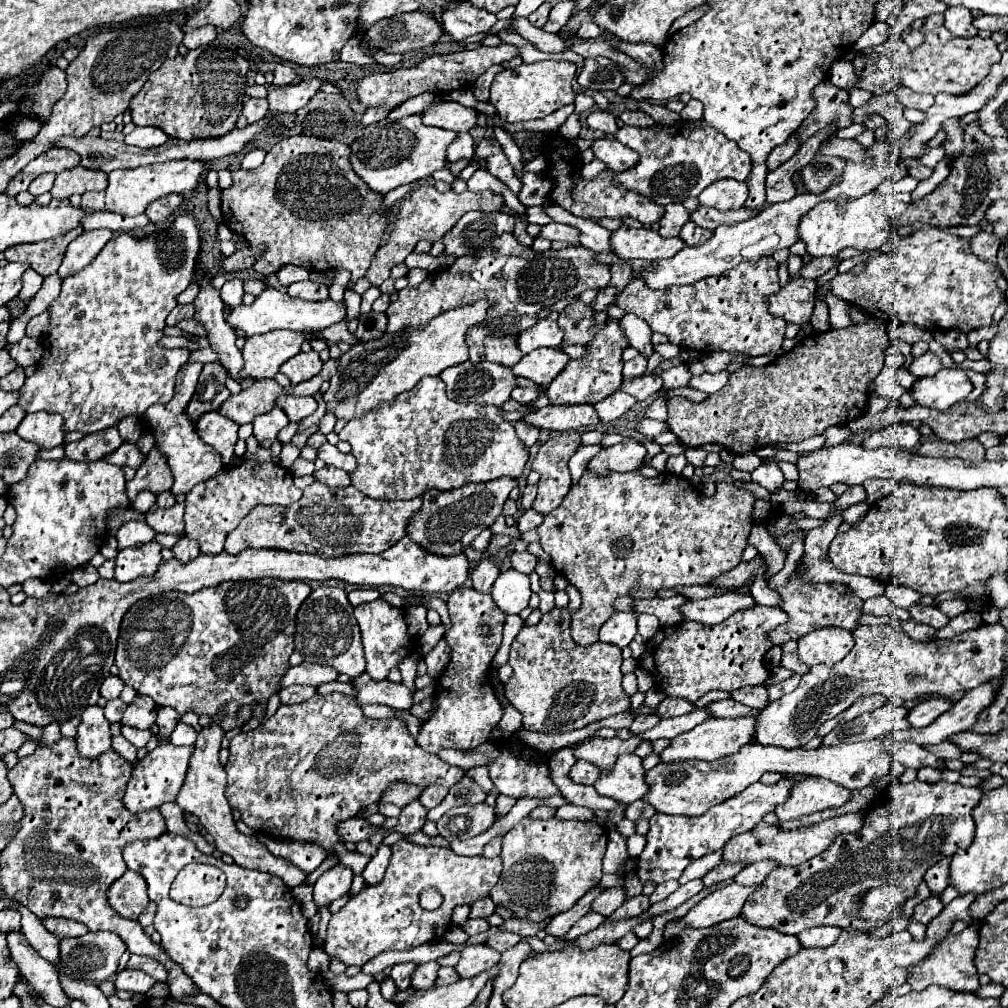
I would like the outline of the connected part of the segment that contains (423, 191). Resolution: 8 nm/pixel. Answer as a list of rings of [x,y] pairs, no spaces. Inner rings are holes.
[[[423,183],[419,185],[417,189],[413,189],[409,193],[407,199],[401,201],[399,205],[399,211],[395,213],[395,219],[393,219],[393,225],[391,225],[391,235],[389,239],[377,249],[373,261],[371,261],[371,267],[369,271],[365,273],[365,279],[379,287],[387,277],[389,277],[389,271],[393,265],[397,263],[403,263],[405,257],[415,249],[415,245],[425,239],[429,243],[435,243],[439,241],[453,225],[455,221],[465,215],[467,211],[497,211],[499,207],[503,205],[503,199],[491,191],[483,191],[483,193],[471,193],[471,191],[465,191],[465,193],[455,193],[455,191],[445,191],[445,193],[439,193],[431,183]]]

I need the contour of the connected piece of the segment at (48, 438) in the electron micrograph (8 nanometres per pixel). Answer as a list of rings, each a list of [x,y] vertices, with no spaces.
[[[29,413],[19,423],[17,431],[25,441],[37,443],[41,449],[53,449],[63,443],[63,417],[57,413]]]

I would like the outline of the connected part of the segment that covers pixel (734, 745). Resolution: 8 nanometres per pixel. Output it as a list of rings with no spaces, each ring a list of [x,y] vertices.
[[[735,717],[735,719],[707,719],[689,733],[683,733],[671,741],[671,745],[661,753],[661,759],[667,761],[685,761],[685,759],[701,759],[701,761],[715,761],[719,757],[737,753],[743,745],[753,741],[757,717]]]

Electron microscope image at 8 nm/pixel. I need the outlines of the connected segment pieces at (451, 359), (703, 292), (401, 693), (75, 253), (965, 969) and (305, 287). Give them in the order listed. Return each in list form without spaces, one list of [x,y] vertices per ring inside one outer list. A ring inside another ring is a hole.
[[[477,299],[433,317],[421,329],[401,329],[397,333],[385,333],[375,341],[359,341],[339,357],[339,369],[331,379],[329,391],[323,393],[327,411],[347,421],[361,417],[379,403],[391,403],[399,393],[413,389],[421,377],[439,375],[447,367],[465,363],[469,359],[465,335],[473,325],[481,325],[491,305],[487,299]]]
[[[761,257],[757,263],[741,263],[721,277],[709,277],[693,285],[669,287],[663,291],[653,291],[641,279],[635,279],[619,293],[615,303],[627,313],[643,317],[651,331],[663,333],[671,339],[671,343],[653,345],[653,349],[665,359],[677,357],[679,347],[699,353],[731,351],[755,357],[781,349],[785,337],[785,321],[773,317],[767,305],[767,295],[777,293],[779,289],[781,285],[775,259]]]
[[[363,673],[353,679],[351,685],[357,689],[359,703],[379,703],[393,709],[411,709],[413,705],[413,693],[403,683],[373,681],[367,673]]]
[[[95,229],[73,239],[65,251],[65,261],[59,267],[59,275],[65,277],[73,271],[81,271],[95,259],[95,255],[105,247],[111,237],[113,233],[109,229]]]
[[[973,923],[957,935],[947,933],[937,943],[933,953],[925,961],[907,969],[907,983],[911,985],[911,989],[923,991],[929,985],[943,985],[943,987],[953,989],[953,991],[971,991],[971,993],[977,991],[979,989],[979,979],[977,979],[977,969],[975,969],[975,963],[973,963],[975,949],[979,945],[979,933],[977,931],[979,931],[979,925]]]
[[[299,281],[299,283],[291,283],[289,291],[291,297],[299,297],[305,301],[325,301],[329,297],[329,289],[323,283],[317,281]]]

